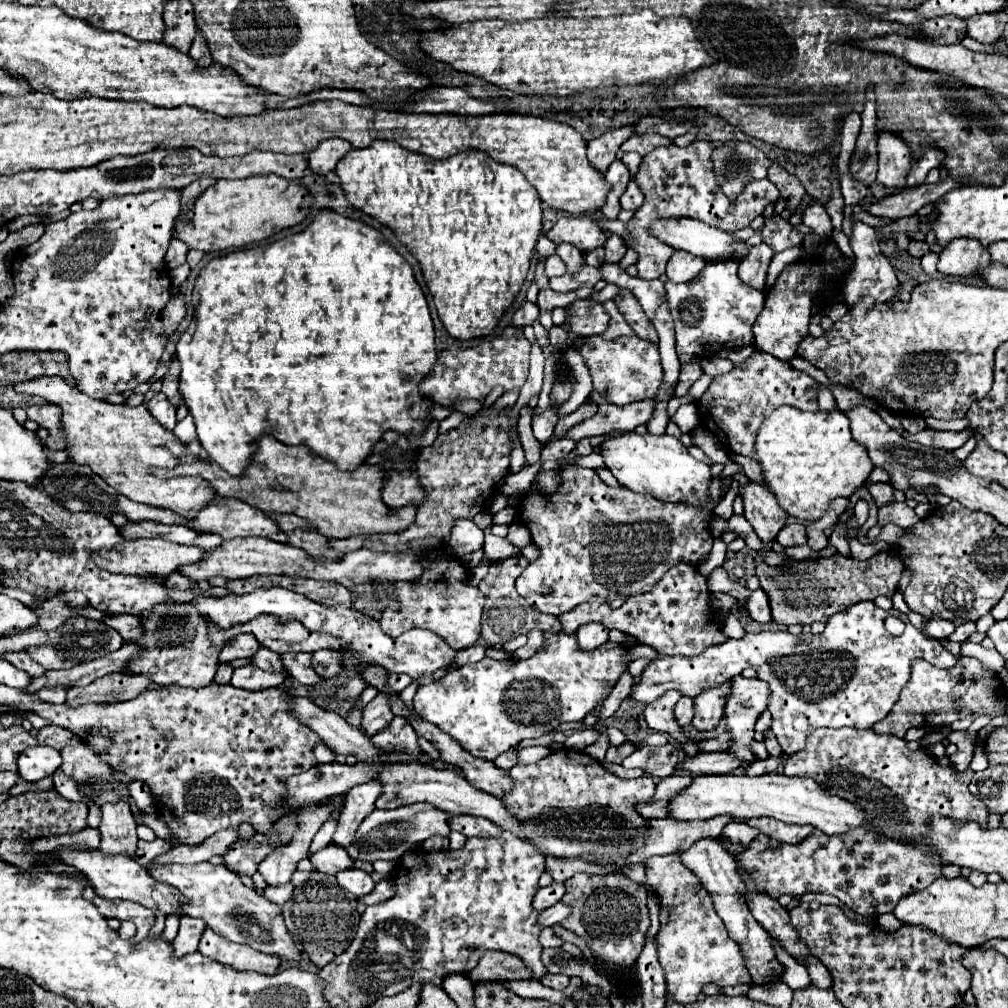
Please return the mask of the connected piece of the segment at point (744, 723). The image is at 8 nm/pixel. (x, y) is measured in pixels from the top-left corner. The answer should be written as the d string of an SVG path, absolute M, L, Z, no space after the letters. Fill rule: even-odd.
M734 676L732 688L724 710L724 716L728 718L726 732L732 736L726 752L742 764L750 764L756 760L756 754L750 750L750 744L754 742L754 726L760 714L768 708L770 688L760 678L744 676Z

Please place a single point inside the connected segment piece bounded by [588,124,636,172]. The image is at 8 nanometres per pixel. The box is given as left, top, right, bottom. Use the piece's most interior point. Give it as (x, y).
(601, 151)

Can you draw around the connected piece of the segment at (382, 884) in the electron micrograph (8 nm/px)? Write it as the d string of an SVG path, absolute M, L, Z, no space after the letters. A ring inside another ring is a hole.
M382 878L382 880L380 880L376 886L374 886L374 892L360 896L360 898L358 898L358 902L362 902L362 904L370 906L370 904L376 904L376 902L382 902L382 900L390 898L392 894L394 894L392 880L388 880L388 878Z

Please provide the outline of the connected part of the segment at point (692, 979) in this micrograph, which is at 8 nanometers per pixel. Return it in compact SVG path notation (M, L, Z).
M652 856L648 860L646 880L660 899L660 929L656 940L658 960L666 974L666 992L670 1000L686 1006L696 1002L702 988L710 982L718 986L752 982L740 944L728 936L724 922L714 910L712 898L696 874L680 864L680 856Z

